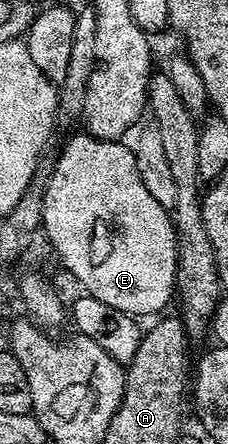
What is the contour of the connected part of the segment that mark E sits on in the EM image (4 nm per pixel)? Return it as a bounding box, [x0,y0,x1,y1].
[41,135,176,318]

